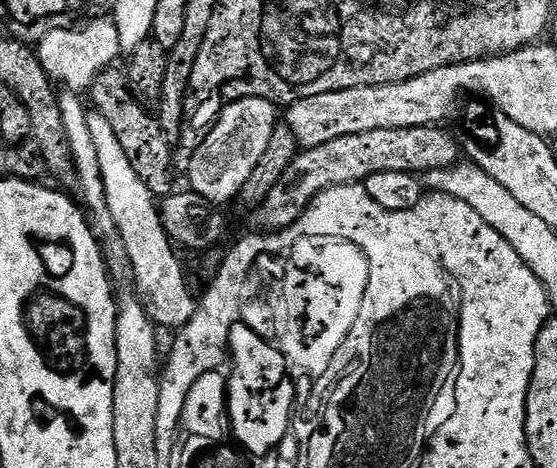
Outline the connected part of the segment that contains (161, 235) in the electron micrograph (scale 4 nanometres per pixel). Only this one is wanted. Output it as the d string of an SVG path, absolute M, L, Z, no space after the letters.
M93 111L89 113L89 126L91 139L95 139L95 153L99 155L107 207L111 211L117 233L123 239L123 247L129 256L131 277L132 280L137 280L136 288L143 298L145 312L149 314L154 326L166 325L171 331L177 331L197 314L198 302L195 297L193 301L189 281L185 278L185 269L177 258L178 250L163 227L158 202L147 183L143 183L143 179L135 175L135 167L131 167L127 151L123 151L115 131L111 131L111 123L107 123L103 115Z

